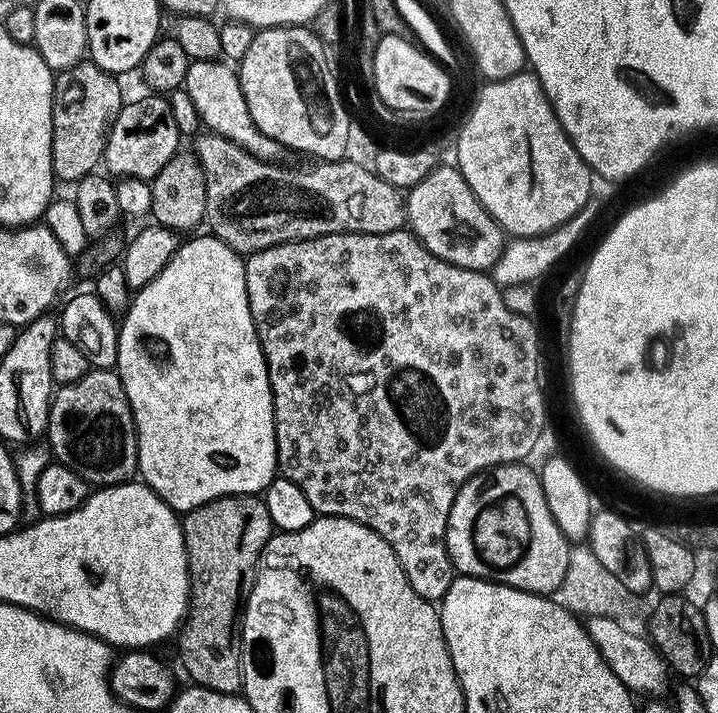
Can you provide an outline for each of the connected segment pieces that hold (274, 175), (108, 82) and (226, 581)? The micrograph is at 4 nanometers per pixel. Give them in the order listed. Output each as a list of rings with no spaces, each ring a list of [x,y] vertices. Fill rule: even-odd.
[[[204,134],[195,141],[198,167],[206,174],[206,224],[211,235],[216,236],[226,246],[241,254],[261,252],[270,246],[289,244],[292,240],[313,240],[319,236],[329,236],[339,232],[375,232],[401,231],[402,224],[396,221],[396,207],[403,205],[405,193],[392,187],[382,177],[374,175],[371,167],[363,168],[355,164],[351,158],[312,162],[309,168],[283,168],[280,164],[272,164],[271,159],[252,156],[239,145],[215,134]],[[372,179],[372,192],[364,192],[360,200],[352,201],[348,191],[360,192],[364,188],[364,180]]]
[[[83,62],[64,71],[57,71],[54,76],[54,107],[52,110],[52,175],[57,181],[64,180],[69,176],[72,182],[79,181],[81,178],[89,175],[93,171],[95,164],[99,165],[104,158],[104,142],[108,139],[108,131],[112,128],[112,123],[115,122],[117,114],[122,107],[122,99],[120,100],[120,84],[113,73],[102,70],[97,64],[91,62]]]
[[[259,495],[223,496],[183,513],[184,541],[188,555],[188,614],[178,629],[180,660],[188,671],[189,681],[215,692],[241,691],[244,682],[242,667],[242,613],[244,602],[256,581],[266,542],[274,535],[270,510]]]

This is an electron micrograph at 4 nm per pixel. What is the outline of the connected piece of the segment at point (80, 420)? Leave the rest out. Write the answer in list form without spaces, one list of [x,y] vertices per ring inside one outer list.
[[[98,368],[78,378],[78,382],[59,385],[48,412],[47,440],[55,463],[65,464],[89,485],[107,486],[131,481],[138,472],[136,423],[120,373]]]

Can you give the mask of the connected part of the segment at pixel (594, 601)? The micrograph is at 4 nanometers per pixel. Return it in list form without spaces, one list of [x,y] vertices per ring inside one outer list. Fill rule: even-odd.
[[[578,542],[571,545],[568,550],[566,573],[558,589],[552,592],[550,599],[555,605],[575,614],[580,618],[604,616],[616,620],[625,631],[639,637],[648,636],[647,613],[642,612],[641,597],[624,586],[608,570],[598,562],[592,549],[587,543]]]

